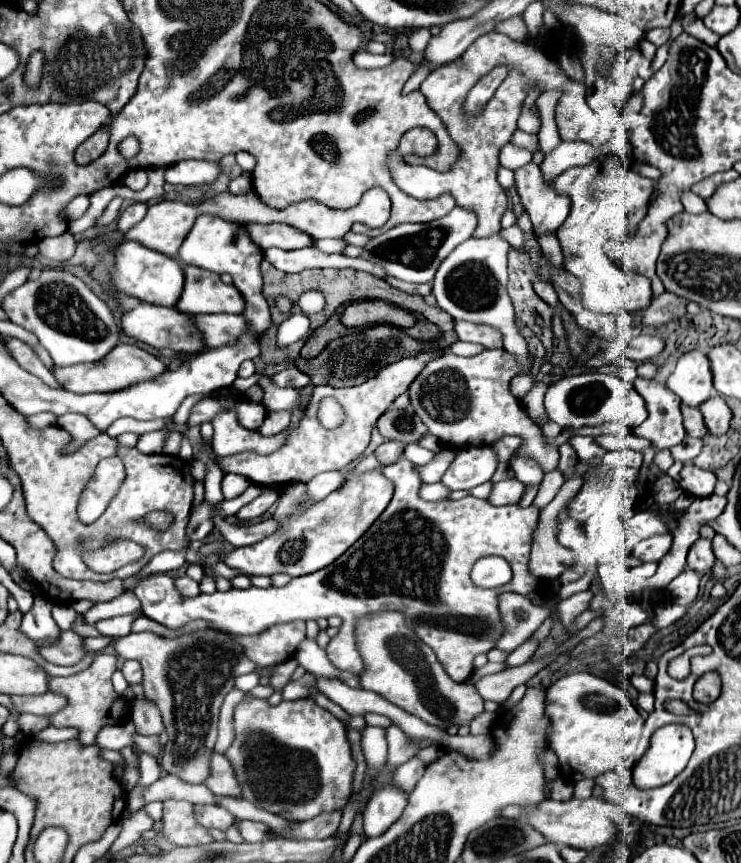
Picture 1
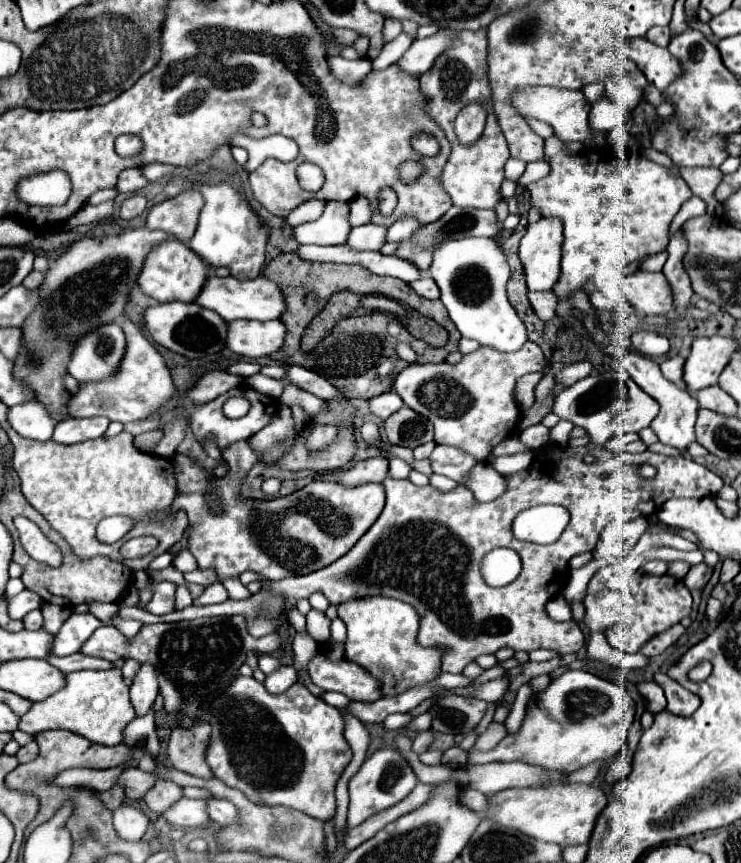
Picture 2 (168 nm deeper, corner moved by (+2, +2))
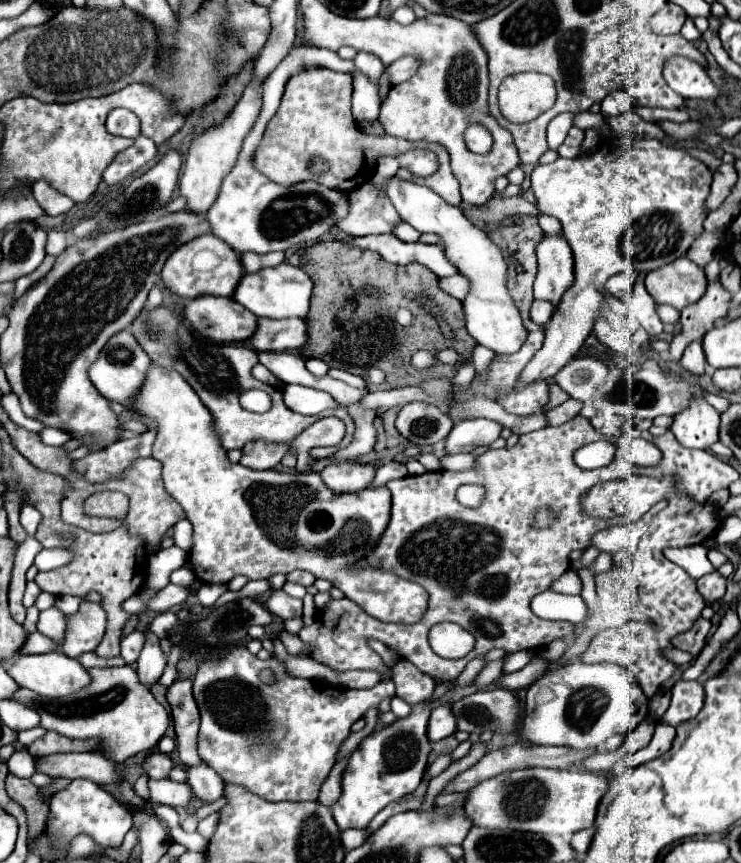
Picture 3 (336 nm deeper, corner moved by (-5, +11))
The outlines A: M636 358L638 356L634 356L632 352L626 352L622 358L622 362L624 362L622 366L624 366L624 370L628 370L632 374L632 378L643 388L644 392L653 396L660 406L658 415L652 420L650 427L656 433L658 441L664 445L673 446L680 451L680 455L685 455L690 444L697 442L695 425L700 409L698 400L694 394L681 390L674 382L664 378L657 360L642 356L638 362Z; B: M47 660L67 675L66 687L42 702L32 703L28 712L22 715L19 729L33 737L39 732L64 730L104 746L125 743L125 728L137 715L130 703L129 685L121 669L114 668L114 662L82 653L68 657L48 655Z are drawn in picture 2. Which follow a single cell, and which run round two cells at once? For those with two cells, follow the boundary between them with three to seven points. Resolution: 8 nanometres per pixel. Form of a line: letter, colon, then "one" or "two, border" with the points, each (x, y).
A: one
B: two, border (113, 668), (98, 670), (84, 668), (72, 671), (67, 675)

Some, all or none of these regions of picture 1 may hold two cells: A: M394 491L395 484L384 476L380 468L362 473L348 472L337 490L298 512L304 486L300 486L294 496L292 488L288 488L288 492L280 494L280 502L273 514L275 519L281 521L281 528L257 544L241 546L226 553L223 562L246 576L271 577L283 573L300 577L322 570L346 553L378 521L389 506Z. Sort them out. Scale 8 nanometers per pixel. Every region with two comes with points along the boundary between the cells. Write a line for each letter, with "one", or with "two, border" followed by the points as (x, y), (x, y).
A: one

